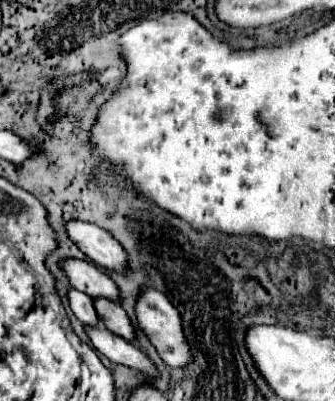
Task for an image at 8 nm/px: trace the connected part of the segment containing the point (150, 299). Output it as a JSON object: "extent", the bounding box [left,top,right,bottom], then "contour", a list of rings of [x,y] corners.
{"extent":[135,285,191,367],"contour":[[[149,285],[143,287],[141,293],[137,295],[137,301],[135,301],[135,315],[137,315],[141,331],[147,335],[147,339],[151,341],[151,345],[157,349],[159,357],[167,365],[183,367],[183,365],[187,365],[191,361],[191,353],[189,353],[189,347],[185,343],[185,337],[183,337],[179,311],[171,305],[171,301],[161,291],[157,291],[157,289],[149,287]]]}

